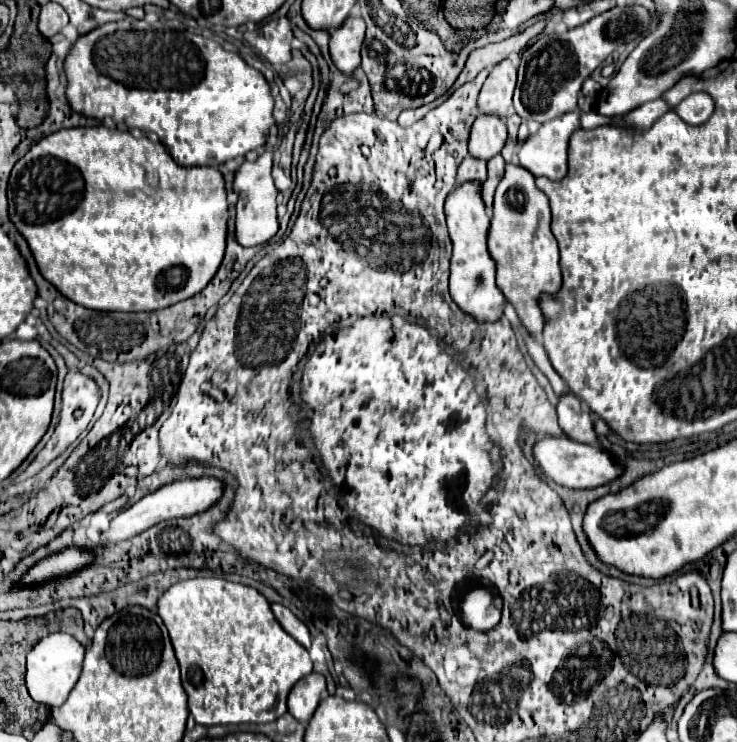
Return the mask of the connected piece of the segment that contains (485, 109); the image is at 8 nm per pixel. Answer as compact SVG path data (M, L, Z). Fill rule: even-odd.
M512 61L498 63L486 83L480 89L478 97L478 111L484 115L500 115L506 119L512 107L512 93L516 85L516 65Z

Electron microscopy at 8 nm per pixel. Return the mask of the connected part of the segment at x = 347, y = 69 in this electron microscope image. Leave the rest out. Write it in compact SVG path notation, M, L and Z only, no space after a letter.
M350 17L340 29L330 35L330 57L332 63L344 73L352 75L360 67L360 47L364 41L364 21Z

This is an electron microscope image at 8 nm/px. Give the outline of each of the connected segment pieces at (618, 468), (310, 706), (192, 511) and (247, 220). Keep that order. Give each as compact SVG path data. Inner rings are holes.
M540 435L532 447L532 455L538 461L538 465L542 467L544 475L548 475L558 485L564 485L570 489L594 489L594 487L614 481L622 473L622 465L616 465L602 447L576 443L568 437Z
M310 673L302 677L288 695L288 711L302 723L308 723L314 715L320 695L326 691L326 679L320 673Z
M192 477L192 479L182 479L182 481L174 481L170 485L162 485L160 489L156 489L154 493L142 497L138 503L134 503L130 509L122 511L122 515L118 515L110 529L106 533L100 535L100 545L114 545L118 541L130 539L142 531L146 531L148 527L166 521L166 519L176 519L176 517L188 517L188 515L196 515L200 511L206 511L208 507L212 507L216 501L220 501L220 497L224 495L224 483L216 477Z
M264 151L254 161L244 161L234 171L234 183L232 189L238 195L236 203L236 225L234 225L234 237L242 247L256 247L260 243L266 243L272 239L278 231L278 219L276 219L276 197L278 189L272 179L272 151Z

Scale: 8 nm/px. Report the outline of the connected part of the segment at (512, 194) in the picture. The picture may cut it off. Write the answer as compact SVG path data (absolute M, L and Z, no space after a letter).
M506 165L506 175L494 195L494 215L488 235L490 255L496 261L496 283L514 305L522 325L532 333L542 333L544 315L538 307L540 293L556 293L562 285L558 265L558 243L550 231L548 197L534 185L534 177L520 165Z

